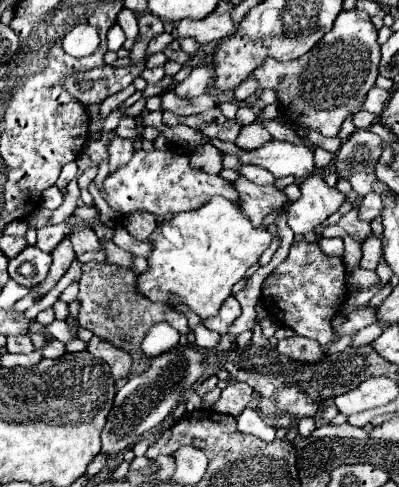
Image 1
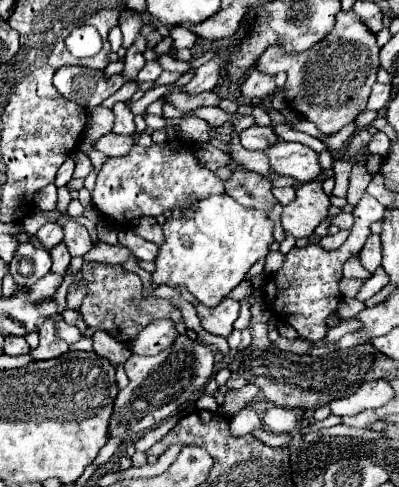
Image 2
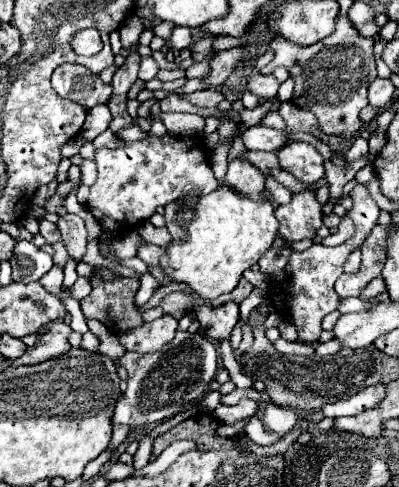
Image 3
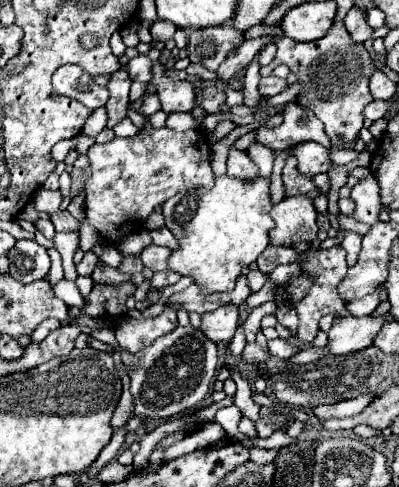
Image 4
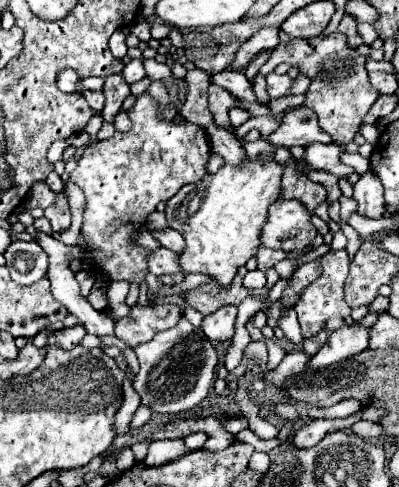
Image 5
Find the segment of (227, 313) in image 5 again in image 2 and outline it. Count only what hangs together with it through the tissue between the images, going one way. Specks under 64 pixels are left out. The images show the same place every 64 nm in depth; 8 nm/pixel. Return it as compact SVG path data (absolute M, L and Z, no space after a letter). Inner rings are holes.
M176 288L184 300L192 302L200 320L202 320L202 328L214 336L230 336L230 332L234 330L234 322L238 318L238 310L240 310L240 302L224 298L218 306L214 308L206 308L204 304L196 302L196 298L186 290L186 288Z

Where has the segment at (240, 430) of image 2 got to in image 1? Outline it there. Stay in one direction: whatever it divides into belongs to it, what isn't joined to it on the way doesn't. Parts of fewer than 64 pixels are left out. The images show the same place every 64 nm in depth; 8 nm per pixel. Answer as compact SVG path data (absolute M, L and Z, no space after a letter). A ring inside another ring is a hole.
M254 408L242 410L242 414L236 418L236 422L238 422L238 430L242 434L254 434L266 442L272 442L276 438L276 428L270 426L264 418L260 418L260 414Z

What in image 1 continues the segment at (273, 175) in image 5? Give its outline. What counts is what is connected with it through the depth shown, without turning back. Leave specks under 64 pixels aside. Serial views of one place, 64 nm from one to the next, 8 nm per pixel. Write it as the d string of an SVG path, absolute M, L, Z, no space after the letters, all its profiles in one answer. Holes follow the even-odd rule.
M214 196L198 210L180 212L158 226L150 242L154 244L152 256L148 256L150 268L138 276L138 290L150 300L164 304L170 304L168 296L176 294L204 320L220 310L222 302L232 294L232 286L258 262L270 246L272 234L264 226L254 226L228 198Z

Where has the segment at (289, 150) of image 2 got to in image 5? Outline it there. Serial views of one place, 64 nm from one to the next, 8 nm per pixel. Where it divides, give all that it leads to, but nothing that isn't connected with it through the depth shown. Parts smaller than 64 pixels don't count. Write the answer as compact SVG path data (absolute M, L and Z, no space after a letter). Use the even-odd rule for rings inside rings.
M310 144L306 146L306 154L304 154L304 162L310 166L310 168L318 168L318 170L326 170L326 172L332 172L336 176L350 176L354 170L344 166L342 160L342 148L338 144Z

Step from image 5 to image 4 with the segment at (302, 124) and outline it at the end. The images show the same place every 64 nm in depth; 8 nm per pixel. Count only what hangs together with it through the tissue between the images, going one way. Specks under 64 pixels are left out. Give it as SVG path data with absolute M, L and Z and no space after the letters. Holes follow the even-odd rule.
M288 102L282 110L284 122L270 130L258 130L256 140L276 152L284 152L302 142L314 140L322 146L330 146L330 138L324 132L324 124L314 116L310 108L304 108L296 102Z

